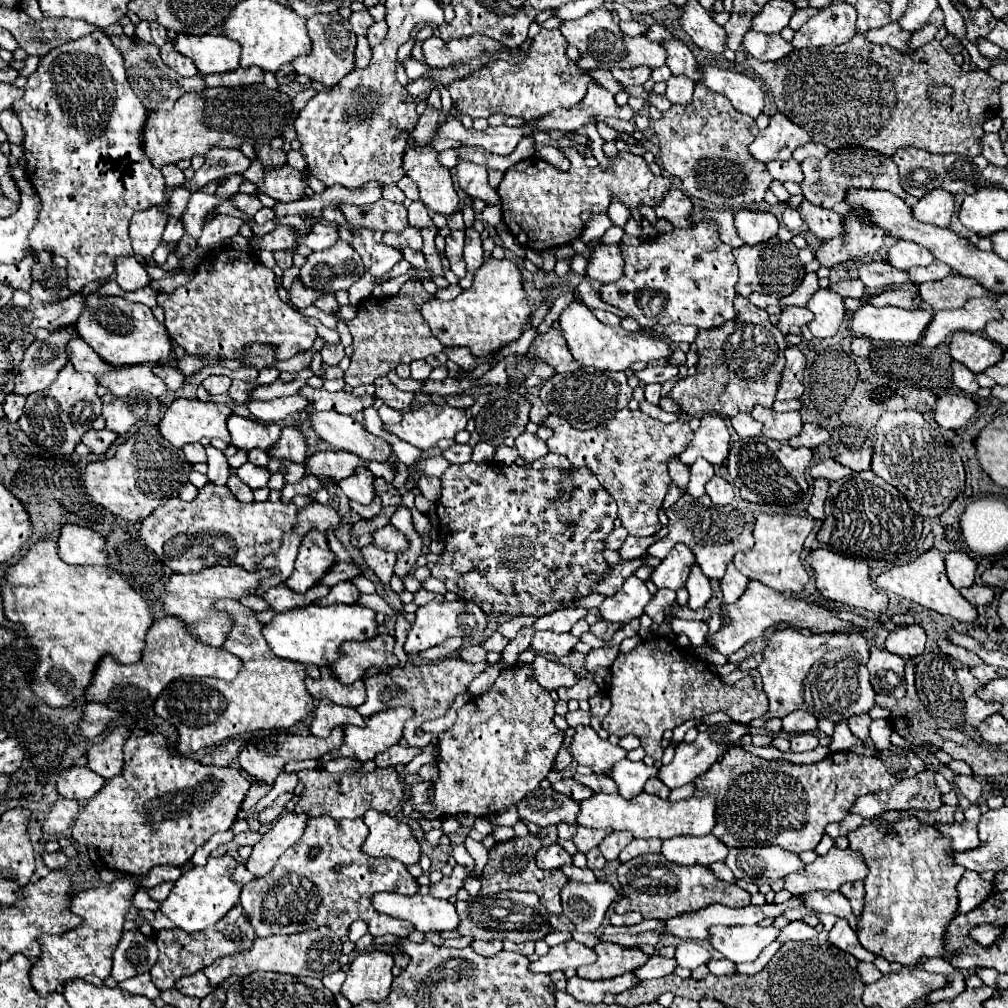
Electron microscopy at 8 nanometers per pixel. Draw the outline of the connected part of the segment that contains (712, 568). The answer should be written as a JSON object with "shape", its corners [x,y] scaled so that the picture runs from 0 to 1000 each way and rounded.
{"shape":[[[683,490],[675,492],[673,498],[661,506],[661,512],[663,512],[663,526],[665,528],[661,534],[647,540],[643,544],[643,550],[651,552],[651,554],[659,554],[673,538],[677,538],[683,544],[690,546],[690,558],[702,573],[714,575],[720,567],[720,562],[726,558],[728,550],[742,547],[748,542],[746,522],[740,518],[738,510],[732,508],[726,500],[708,502],[700,490],[694,494],[687,494]]]}

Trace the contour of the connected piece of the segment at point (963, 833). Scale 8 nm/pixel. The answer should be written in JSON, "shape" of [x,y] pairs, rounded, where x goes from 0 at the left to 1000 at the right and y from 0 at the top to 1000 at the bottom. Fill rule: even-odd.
{"shape":[[[963,799],[956,805],[956,815],[944,815],[944,817],[931,817],[931,823],[937,827],[938,821],[938,831],[946,837],[944,841],[950,845],[962,843],[970,839],[969,818],[972,813],[973,805],[970,800]]]}

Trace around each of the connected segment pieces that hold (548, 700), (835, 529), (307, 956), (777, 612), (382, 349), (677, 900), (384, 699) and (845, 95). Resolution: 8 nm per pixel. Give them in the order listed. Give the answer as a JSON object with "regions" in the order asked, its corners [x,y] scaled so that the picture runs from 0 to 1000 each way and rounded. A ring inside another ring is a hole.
{"regions":[[[[526,659],[500,663],[484,687],[462,696],[452,708],[454,710],[448,722],[435,730],[435,774],[431,776],[429,794],[433,806],[423,806],[419,812],[437,813],[450,808],[488,810],[518,794],[526,784],[534,782],[534,778],[550,762],[550,752],[560,736],[560,728],[548,718],[550,694],[546,687],[528,673]]],[[[865,466],[823,478],[819,514],[812,536],[821,540],[827,548],[859,556],[863,563],[881,565],[891,560],[901,560],[917,548],[917,544],[911,542],[913,532],[915,514],[885,480],[877,478]]],[[[323,919],[306,923],[300,927],[290,927],[290,929],[264,929],[264,931],[252,931],[252,937],[248,942],[242,946],[228,946],[222,950],[216,950],[210,954],[210,958],[204,958],[200,964],[204,966],[206,974],[210,980],[214,980],[218,974],[222,974],[226,968],[242,968],[250,966],[256,962],[262,964],[280,964],[280,966],[290,966],[290,968],[325,968],[335,962],[335,950],[339,946],[339,933],[329,927]]],[[[750,575],[742,577],[742,583],[732,593],[732,597],[728,597],[728,599],[716,599],[714,607],[720,609],[720,617],[716,615],[714,625],[702,631],[702,639],[708,641],[708,643],[712,643],[714,649],[718,649],[718,651],[724,651],[734,641],[738,641],[742,635],[748,635],[748,633],[756,631],[756,627],[762,621],[770,619],[770,617],[780,617],[780,619],[790,621],[790,623],[804,623],[810,629],[827,627],[827,625],[839,625],[839,623],[845,621],[843,617],[831,615],[819,603],[815,603],[812,599],[802,599],[798,595],[790,595],[786,591],[774,589],[774,587],[770,587],[770,585],[762,583],[762,581],[758,581],[756,577],[750,577]]],[[[405,278],[393,294],[387,296],[365,296],[355,302],[353,315],[343,319],[349,331],[349,353],[347,363],[341,369],[341,379],[345,383],[369,381],[373,375],[383,373],[385,367],[391,367],[397,359],[407,361],[415,355],[425,355],[437,351],[440,343],[425,329],[425,321],[417,313],[417,304],[425,298],[425,290],[415,279]]],[[[639,847],[613,859],[613,875],[617,879],[617,891],[609,899],[609,905],[635,905],[639,913],[663,913],[677,905],[694,903],[704,897],[718,899],[742,899],[744,887],[730,879],[716,875],[698,859],[673,859],[663,855],[657,847]]],[[[440,653],[440,655],[433,655],[433,657],[427,657],[427,659],[419,659],[419,661],[411,661],[411,659],[405,659],[401,663],[393,661],[383,671],[369,671],[369,673],[361,675],[361,679],[363,679],[363,696],[357,698],[353,704],[361,712],[365,712],[367,708],[373,708],[377,704],[385,704],[385,702],[393,702],[393,700],[409,700],[411,710],[401,718],[401,732],[405,734],[419,720],[419,716],[440,710],[442,704],[446,702],[448,694],[454,688],[462,687],[466,677],[482,661],[484,661],[484,657],[464,659],[456,653]]],[[[849,34],[835,46],[788,50],[782,54],[782,58],[772,62],[754,62],[740,54],[740,62],[764,87],[770,107],[790,125],[800,129],[808,141],[813,141],[825,149],[837,145],[855,145],[879,155],[887,155],[891,147],[907,145],[919,151],[948,151],[964,157],[972,153],[970,139],[976,135],[974,123],[986,115],[986,105],[992,105],[992,81],[974,69],[956,71],[931,40],[921,42],[907,54],[895,54],[881,44],[865,44],[855,34]],[[929,83],[940,83],[946,91],[952,91],[952,97],[946,95],[938,105],[927,105],[927,101],[921,97],[921,87]]]]}

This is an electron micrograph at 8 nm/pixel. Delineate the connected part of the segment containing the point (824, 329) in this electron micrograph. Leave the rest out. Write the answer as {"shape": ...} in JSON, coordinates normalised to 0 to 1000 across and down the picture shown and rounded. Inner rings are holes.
{"shape":[[[812,288],[800,302],[800,306],[808,312],[808,317],[802,321],[804,329],[810,335],[827,333],[833,321],[839,315],[837,296],[825,288]]]}

